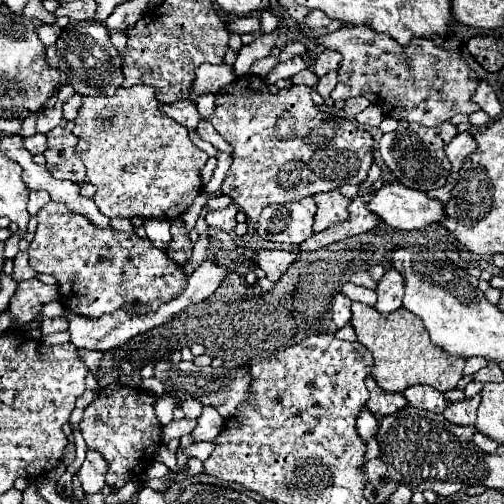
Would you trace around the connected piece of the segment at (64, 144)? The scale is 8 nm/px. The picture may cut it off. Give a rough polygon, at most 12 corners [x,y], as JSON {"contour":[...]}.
{"contour":[[61,125],[51,129],[43,155],[55,179],[83,183],[79,139]]}

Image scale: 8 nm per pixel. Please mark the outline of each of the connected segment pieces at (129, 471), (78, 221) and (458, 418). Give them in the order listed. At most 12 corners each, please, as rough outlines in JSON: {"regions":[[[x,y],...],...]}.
{"regions":[[[111,383],[81,433],[121,487],[161,447],[155,395]],[[55,201],[29,265],[71,313],[151,311],[183,269],[147,237],[103,233]],[[479,399],[449,403],[443,417],[455,425],[475,425]]]}

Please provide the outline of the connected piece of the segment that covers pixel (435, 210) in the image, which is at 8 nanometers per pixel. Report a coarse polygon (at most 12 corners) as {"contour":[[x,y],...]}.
{"contour":[[401,183],[369,209],[395,229],[445,221],[445,203]]}

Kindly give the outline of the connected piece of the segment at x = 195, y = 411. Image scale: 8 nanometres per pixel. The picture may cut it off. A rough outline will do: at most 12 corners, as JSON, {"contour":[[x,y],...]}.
{"contour":[[187,399],[181,409],[187,419],[197,419],[201,415],[203,403],[197,399]]}

